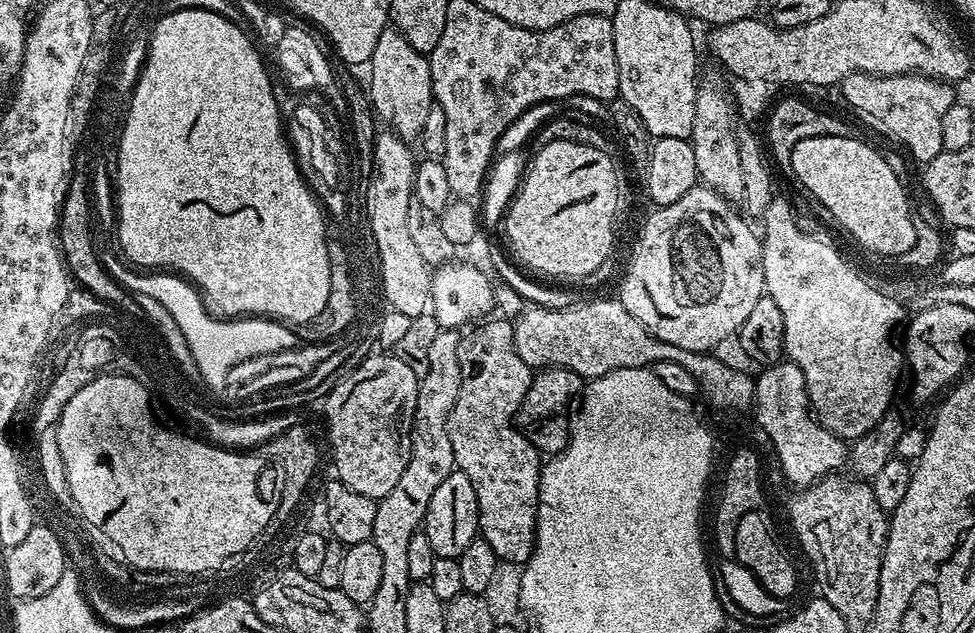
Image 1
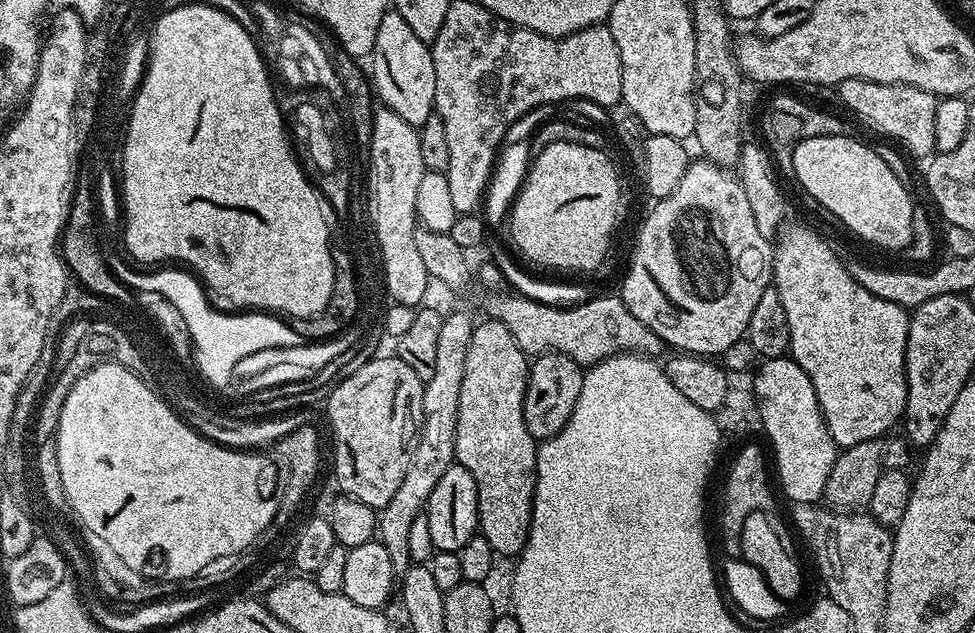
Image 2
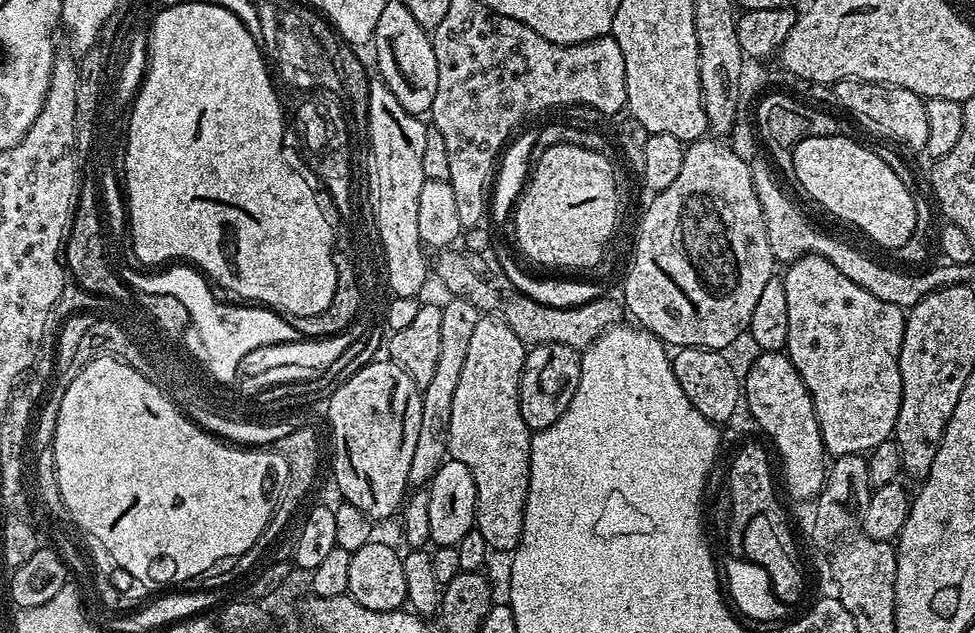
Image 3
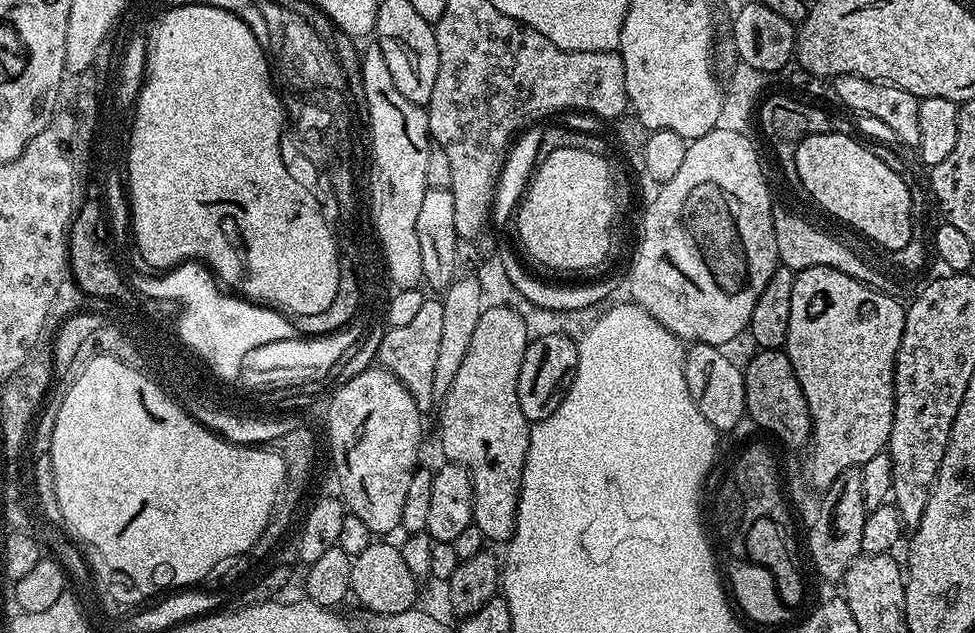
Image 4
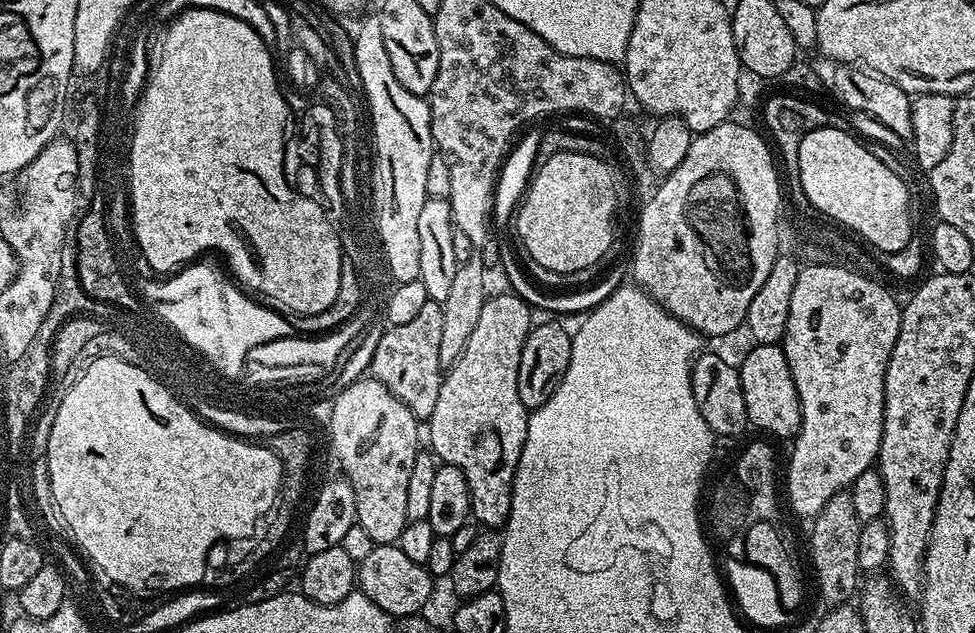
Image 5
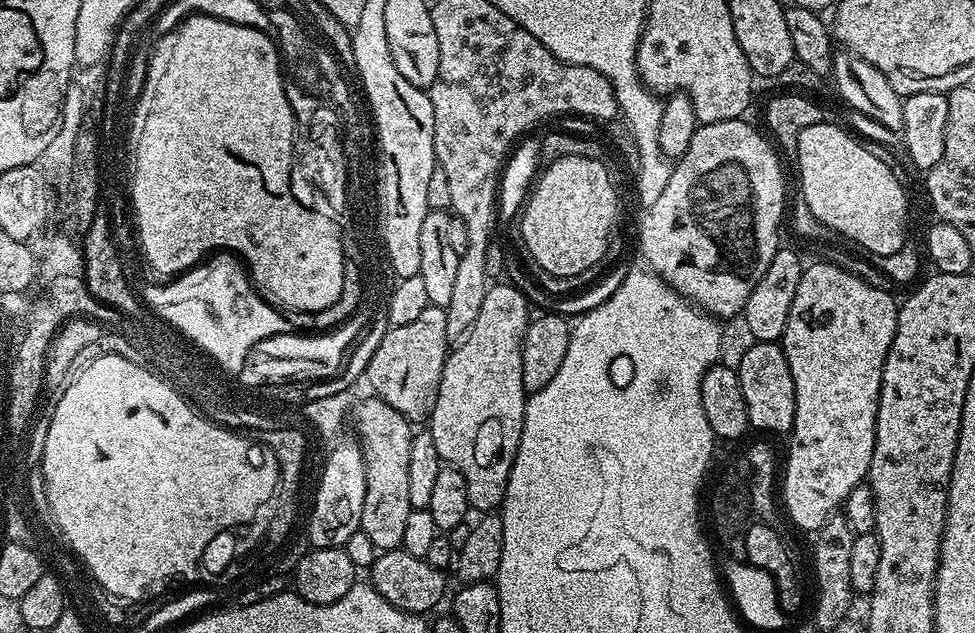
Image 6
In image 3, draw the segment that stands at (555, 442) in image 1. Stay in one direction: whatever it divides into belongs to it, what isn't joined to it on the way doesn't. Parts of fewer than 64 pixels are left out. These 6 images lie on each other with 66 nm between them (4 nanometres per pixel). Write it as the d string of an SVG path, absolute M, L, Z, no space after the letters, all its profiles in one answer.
M562 342L534 344L527 349L520 375L520 409L526 426L533 433L554 426L554 422L562 418L566 406L570 406L570 398L574 398L574 390L578 390L580 357L577 349L562 346Z

